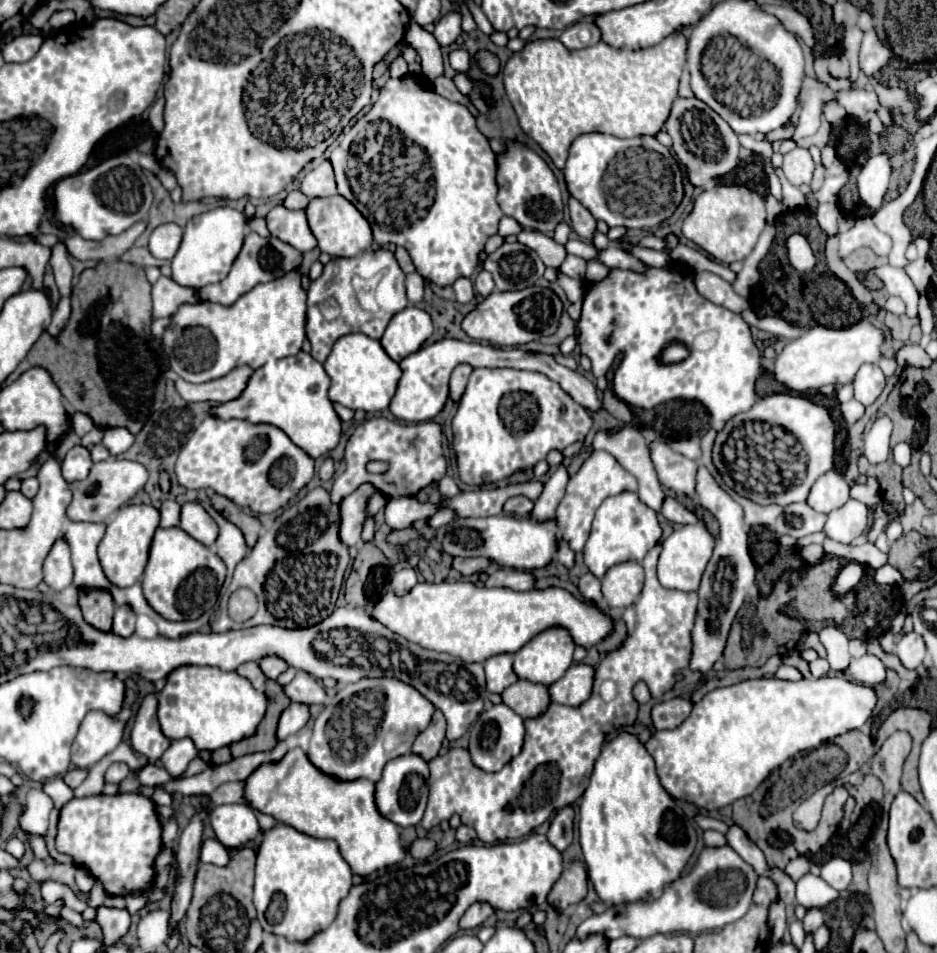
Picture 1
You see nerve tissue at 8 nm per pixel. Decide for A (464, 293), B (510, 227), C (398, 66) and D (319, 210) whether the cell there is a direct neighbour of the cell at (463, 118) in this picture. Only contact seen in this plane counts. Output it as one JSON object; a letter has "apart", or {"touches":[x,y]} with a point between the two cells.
{"A":{"touches":[460,276]},"B":{"touches":[498,223]},"C":{"touches":[400,77]},"D":{"touches":[361,214]}}

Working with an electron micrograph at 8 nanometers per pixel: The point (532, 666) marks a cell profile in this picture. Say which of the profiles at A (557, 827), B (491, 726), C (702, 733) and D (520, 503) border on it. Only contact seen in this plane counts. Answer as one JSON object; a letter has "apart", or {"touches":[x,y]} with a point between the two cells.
{"A":"apart","B":"apart","C":"apart","D":"apart"}

